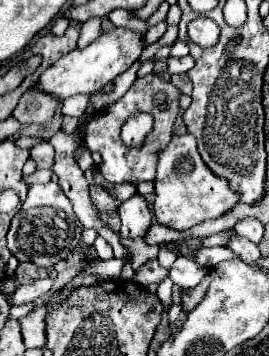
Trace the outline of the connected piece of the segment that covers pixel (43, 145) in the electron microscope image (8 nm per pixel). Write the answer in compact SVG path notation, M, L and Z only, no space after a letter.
M38 142L28 148L30 158L36 162L36 168L52 168L54 164L54 148L50 142Z

